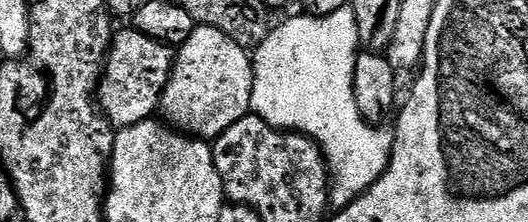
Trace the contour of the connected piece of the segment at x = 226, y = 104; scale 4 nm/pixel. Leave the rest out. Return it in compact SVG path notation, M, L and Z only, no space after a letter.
M196 25L189 39L183 42L176 51L174 68L163 90L160 115L172 129L180 133L207 142L214 141L221 132L231 127L250 111L253 78L254 63L246 47L237 44L232 37L226 36L225 32L211 25Z

